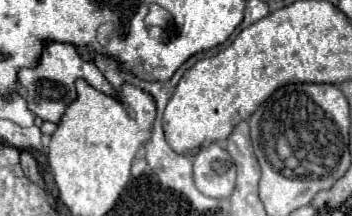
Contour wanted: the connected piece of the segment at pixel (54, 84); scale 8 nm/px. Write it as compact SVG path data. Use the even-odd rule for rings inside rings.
M46 42L44 50L38 58L38 64L34 68L18 70L18 82L24 90L30 112L34 112L42 120L50 120L50 122L58 122L60 116L64 114L66 104L76 98L76 88L74 88L76 78L84 78L88 84L92 84L94 88L98 88L106 94L112 94L112 96L116 94L116 90L102 76L102 72L92 62L84 62L72 44L64 44L64 42Z

